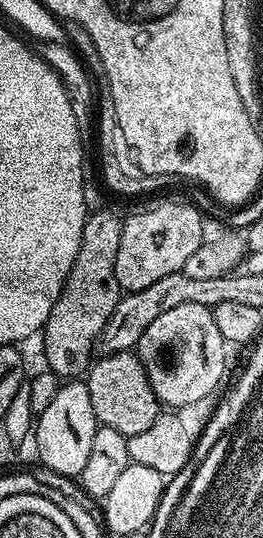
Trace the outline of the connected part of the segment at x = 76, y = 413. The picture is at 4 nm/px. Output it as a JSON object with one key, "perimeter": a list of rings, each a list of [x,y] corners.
{"perimeter":[[[73,378],[62,383],[59,394],[39,413],[35,420],[37,456],[53,472],[61,476],[80,477],[87,458],[91,455],[91,442],[98,428],[95,410],[91,410],[91,394],[80,379]]]}

